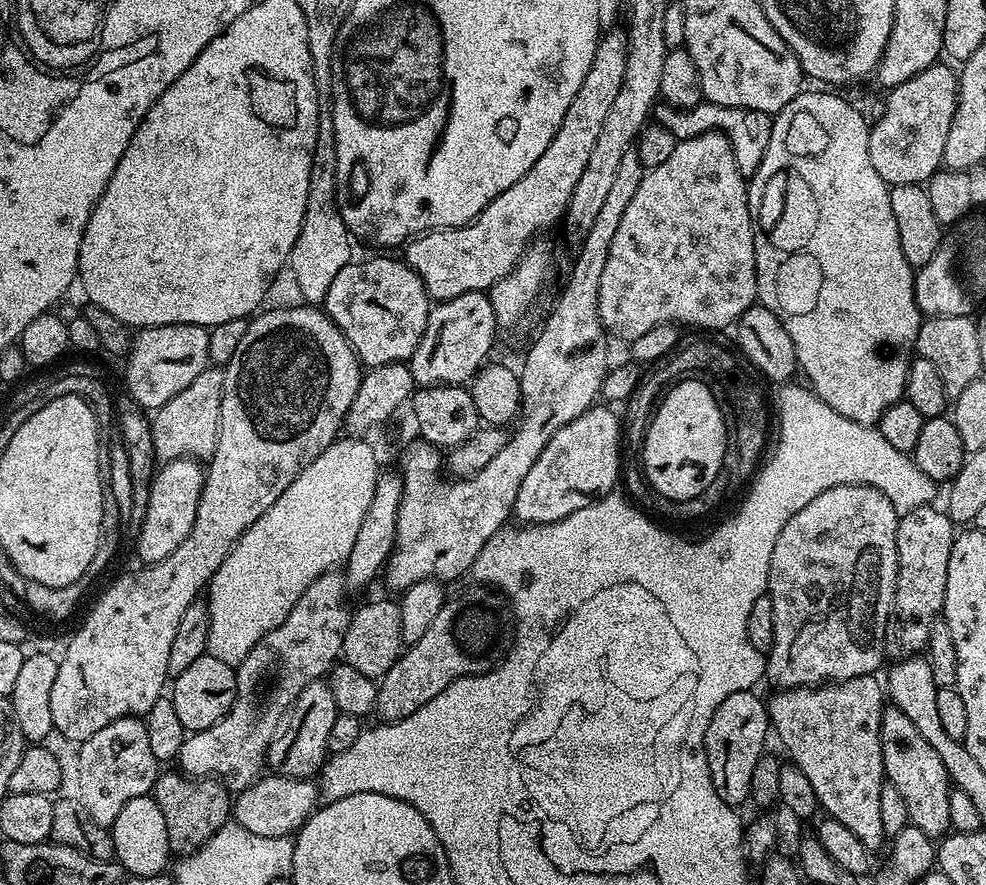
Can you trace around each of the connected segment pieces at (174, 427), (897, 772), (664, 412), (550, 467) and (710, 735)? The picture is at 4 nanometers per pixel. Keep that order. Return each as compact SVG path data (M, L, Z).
M209 366L198 374L190 386L176 394L170 402L157 409L152 416L152 433L157 459L162 462L193 456L206 460L216 450L217 430L220 428L221 402L224 393L224 373Z
M891 706L885 707L880 719L880 745L882 746L882 762L887 783L902 794L906 801L908 823L918 826L922 834L940 838L951 829L949 791L950 781L946 774L946 766L942 766L942 758L932 749L930 742L918 734L914 722L902 714L902 710Z
M680 378L663 393L658 407L653 411L644 433L642 451L644 450L643 475L657 497L684 500L694 498L713 482L723 466L723 455L727 446L726 426L721 401L714 398L708 385L702 380Z
M593 406L578 414L578 418L566 422L566 426L562 426L554 434L554 438L546 442L546 450L538 454L538 462L530 466L530 474L526 474L526 478L522 478L522 486L518 486L518 498L512 507L512 516L520 519L517 521L521 525L558 522L574 514L574 510L582 510L582 506L590 506L595 500L600 500L615 489L612 487L615 486L616 479L620 480L622 476L622 465L620 466L622 420L610 409L600 407Z
M755 691L732 692L714 710L710 718L710 726L706 726L704 749L710 766L710 778L714 782L714 790L718 790L718 798L733 806L740 806L743 800L750 797L750 778L754 774L754 766L758 758L765 755L764 739L770 736L768 706L756 697Z

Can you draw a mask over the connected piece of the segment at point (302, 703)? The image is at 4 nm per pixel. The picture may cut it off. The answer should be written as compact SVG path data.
M323 679L310 682L310 686L306 686L302 694L298 694L296 703L290 709L291 719L296 719L296 724L285 723L269 746L267 767L281 776L315 777L324 767L330 730L334 727L337 715L334 694L328 689L327 683Z

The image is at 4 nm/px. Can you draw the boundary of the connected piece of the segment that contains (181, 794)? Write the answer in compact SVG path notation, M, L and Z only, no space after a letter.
M164 770L156 778L154 795L158 810L162 810L162 818L166 818L166 834L173 853L196 852L216 831L229 823L232 800L228 789L219 780L193 778L179 770Z

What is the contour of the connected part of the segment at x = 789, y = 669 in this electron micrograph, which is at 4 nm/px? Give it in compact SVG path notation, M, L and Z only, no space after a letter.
M843 484L830 490L822 490L818 498L806 502L806 506L802 506L802 510L798 510L798 514L794 514L790 522L786 522L786 526L782 526L782 534L778 534L778 542L774 542L774 554L770 554L767 590L774 606L774 642L771 650L766 653L766 676L776 683L777 689L807 688L879 673L880 663L886 660L884 635L888 616L892 613L892 599L896 589L896 531L899 525L900 517L897 516L890 498L886 498L882 490L865 484Z

